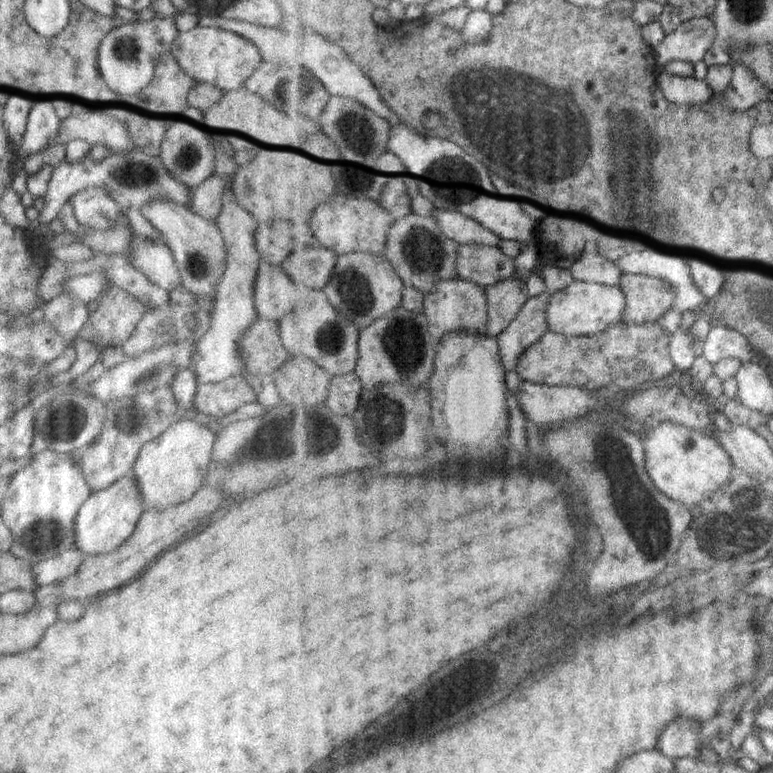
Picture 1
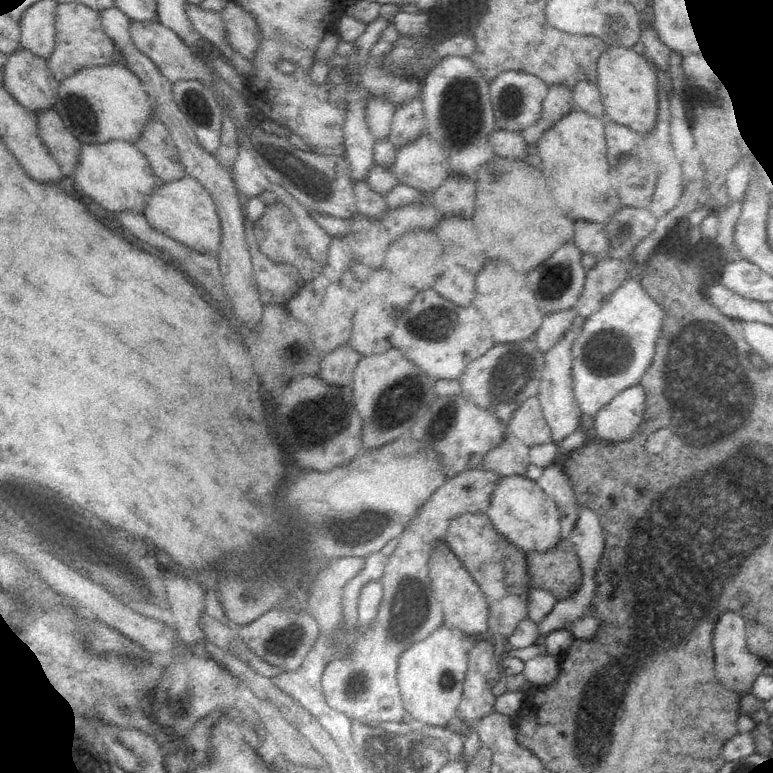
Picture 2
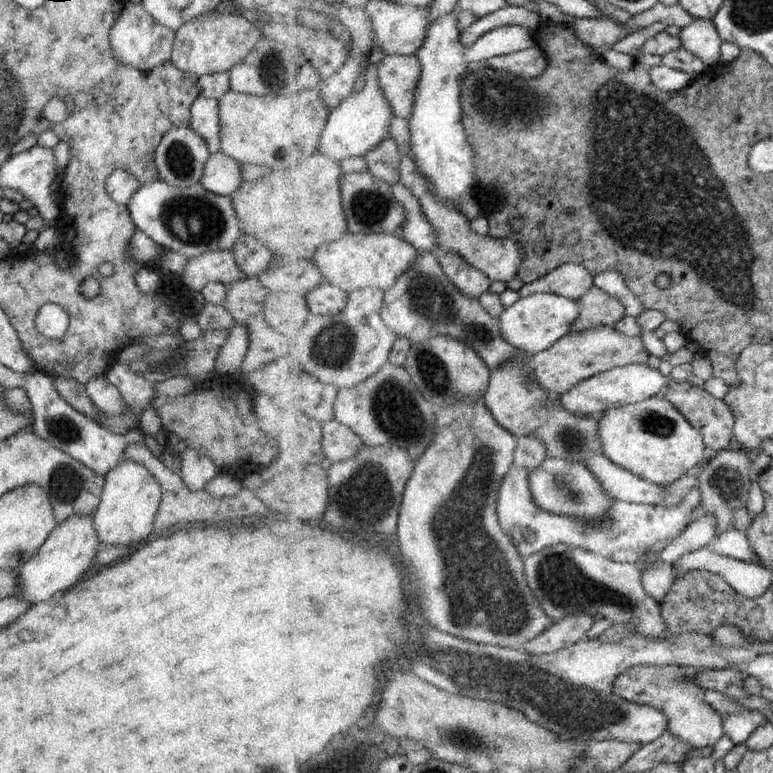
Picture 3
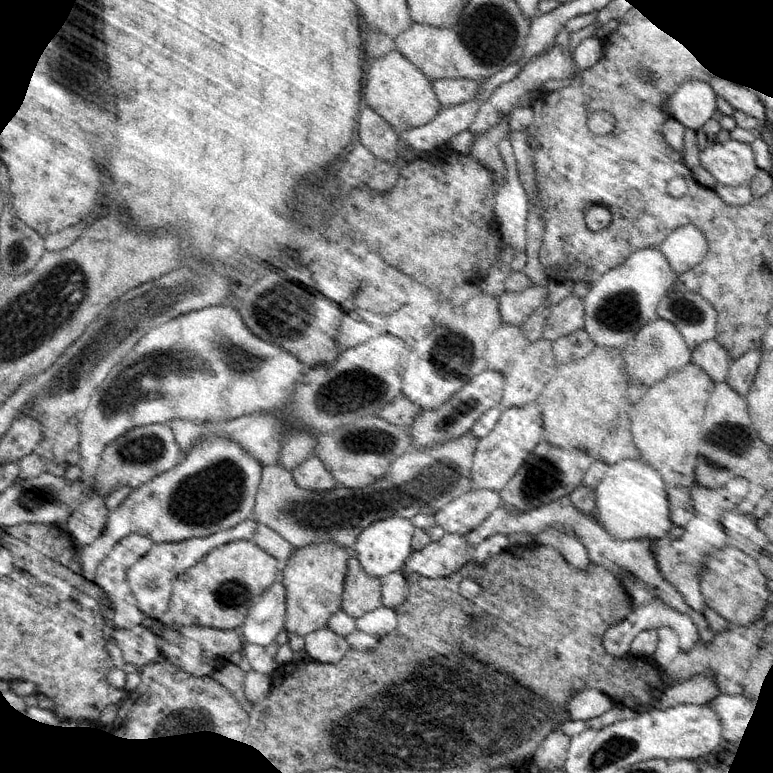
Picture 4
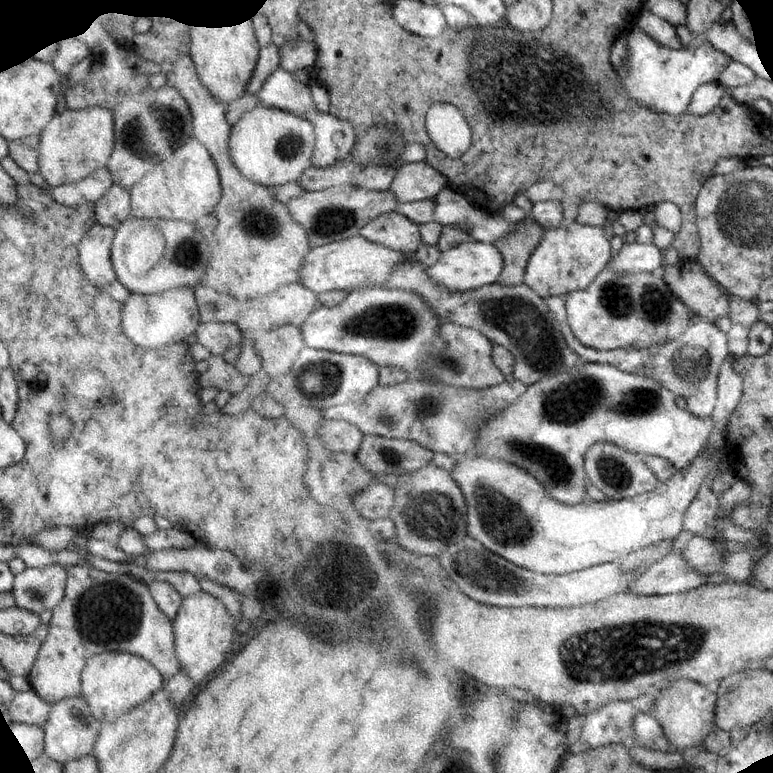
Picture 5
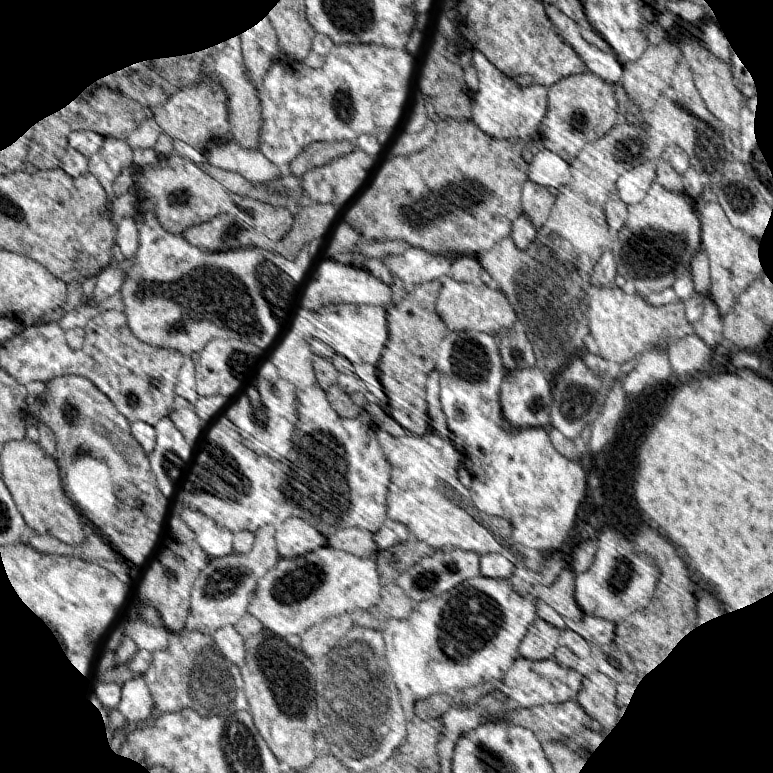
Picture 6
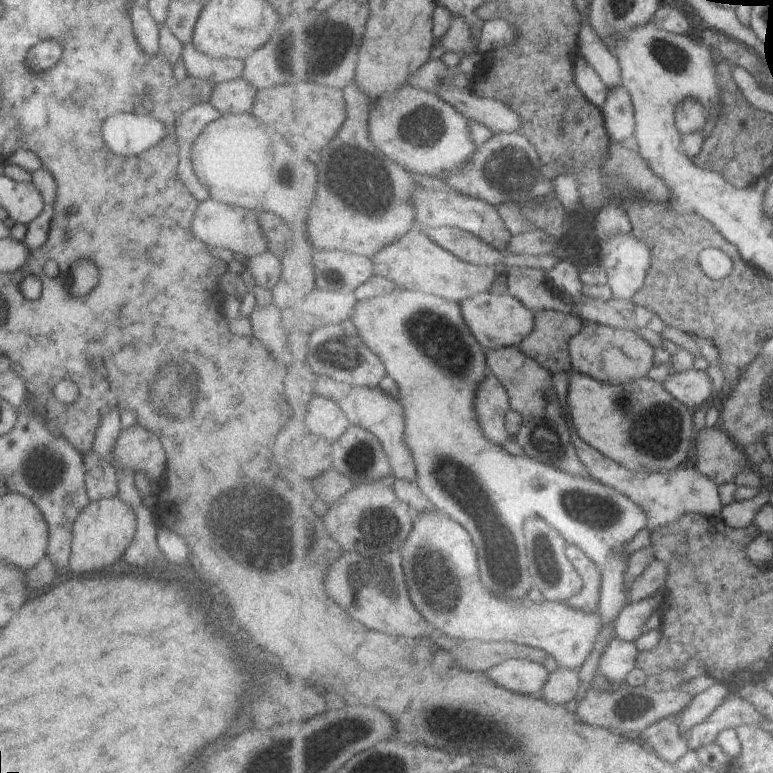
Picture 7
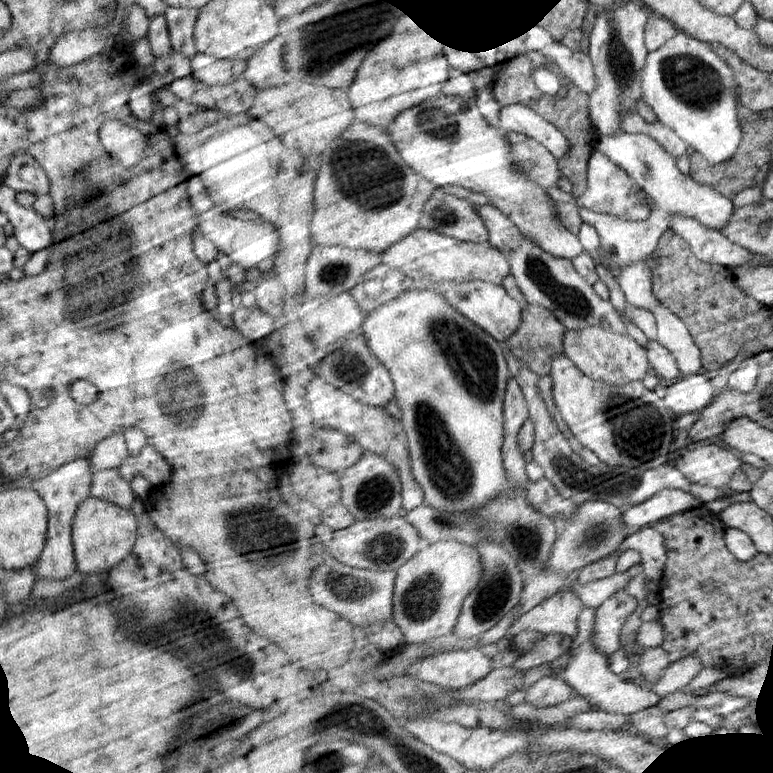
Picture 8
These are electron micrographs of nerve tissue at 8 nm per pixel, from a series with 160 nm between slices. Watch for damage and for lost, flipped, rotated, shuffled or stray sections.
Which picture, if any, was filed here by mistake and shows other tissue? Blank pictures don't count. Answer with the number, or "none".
6

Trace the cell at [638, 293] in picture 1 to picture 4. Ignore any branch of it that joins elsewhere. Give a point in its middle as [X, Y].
[360, 596]

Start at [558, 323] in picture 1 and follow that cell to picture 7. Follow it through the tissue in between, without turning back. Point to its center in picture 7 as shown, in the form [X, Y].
[499, 322]

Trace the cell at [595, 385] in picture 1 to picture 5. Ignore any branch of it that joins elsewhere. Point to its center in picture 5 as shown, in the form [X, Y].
[570, 258]

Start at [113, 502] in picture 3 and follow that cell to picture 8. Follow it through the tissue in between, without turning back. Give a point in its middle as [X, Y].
[103, 532]

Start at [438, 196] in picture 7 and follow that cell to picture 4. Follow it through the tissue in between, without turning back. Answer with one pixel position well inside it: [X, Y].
[548, 474]

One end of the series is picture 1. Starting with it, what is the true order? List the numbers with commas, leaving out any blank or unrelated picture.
1, 2, 3, 4, 5, 7, 8

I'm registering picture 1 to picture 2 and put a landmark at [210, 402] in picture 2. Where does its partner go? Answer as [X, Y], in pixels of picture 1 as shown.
[319, 541]

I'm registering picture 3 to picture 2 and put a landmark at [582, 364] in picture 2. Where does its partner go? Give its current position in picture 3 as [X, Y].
[445, 211]

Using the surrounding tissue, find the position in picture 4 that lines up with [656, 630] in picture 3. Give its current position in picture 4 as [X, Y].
[38, 506]

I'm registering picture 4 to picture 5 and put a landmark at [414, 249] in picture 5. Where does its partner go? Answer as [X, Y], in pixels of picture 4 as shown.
[444, 514]

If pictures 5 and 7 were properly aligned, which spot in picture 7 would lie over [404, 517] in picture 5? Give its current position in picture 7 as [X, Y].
[342, 510]

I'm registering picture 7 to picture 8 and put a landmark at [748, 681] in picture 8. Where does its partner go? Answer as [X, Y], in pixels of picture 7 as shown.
[749, 706]

